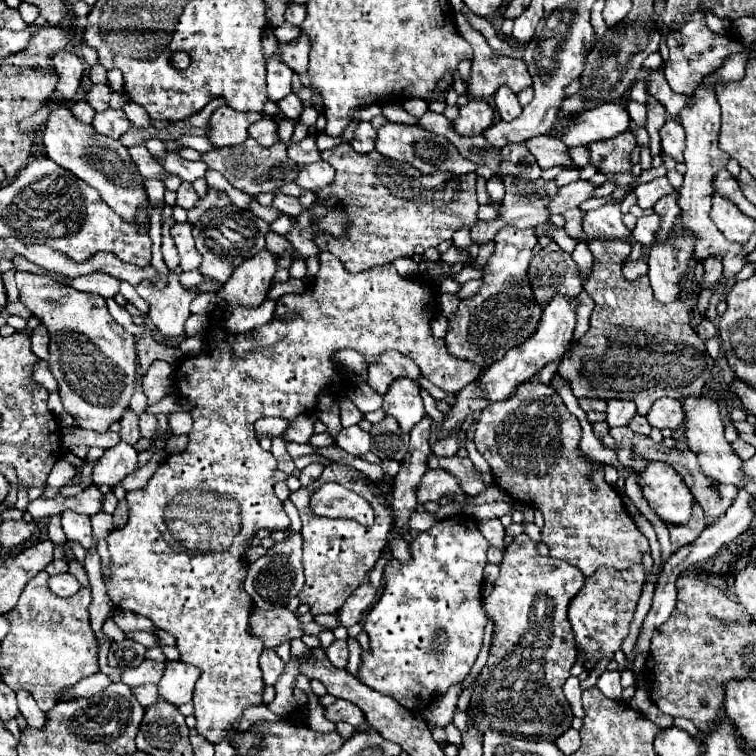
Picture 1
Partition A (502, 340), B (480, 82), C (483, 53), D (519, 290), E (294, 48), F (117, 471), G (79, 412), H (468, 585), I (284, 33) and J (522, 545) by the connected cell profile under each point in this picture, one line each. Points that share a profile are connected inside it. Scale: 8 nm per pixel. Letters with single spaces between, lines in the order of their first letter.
A D
B C
E
F
G
H
I
J

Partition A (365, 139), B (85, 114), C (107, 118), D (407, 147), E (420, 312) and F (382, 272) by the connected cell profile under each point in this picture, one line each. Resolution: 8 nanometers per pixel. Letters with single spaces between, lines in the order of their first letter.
A
B
C
D
E F

